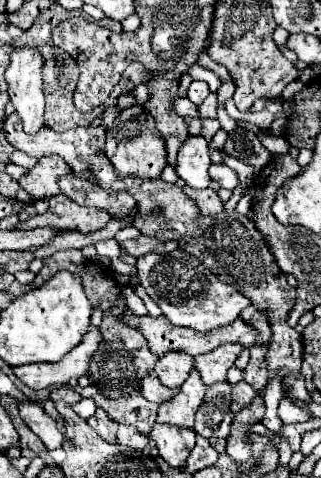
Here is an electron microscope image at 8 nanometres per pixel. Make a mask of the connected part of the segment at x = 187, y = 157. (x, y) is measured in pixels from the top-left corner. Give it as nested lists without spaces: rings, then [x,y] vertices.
[[[188,135],[186,143],[182,143],[178,151],[178,177],[184,179],[190,187],[204,189],[210,183],[210,165],[212,161],[208,153],[208,141],[202,135]]]

